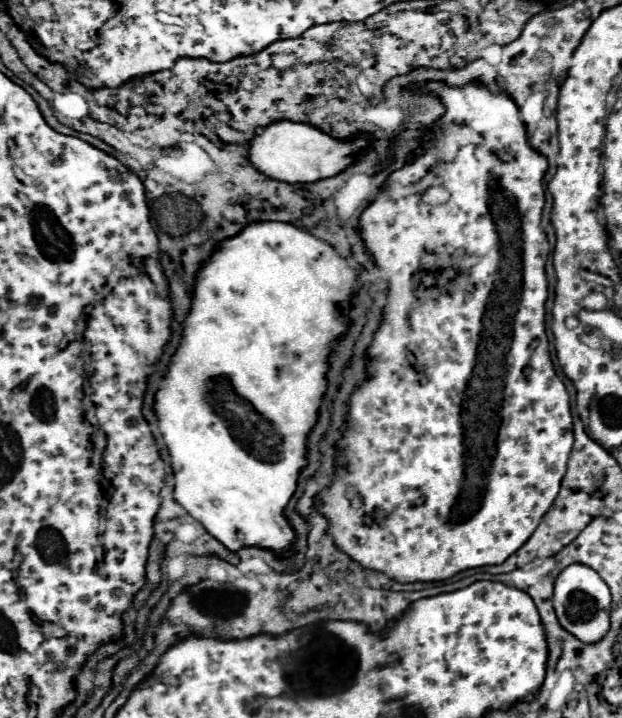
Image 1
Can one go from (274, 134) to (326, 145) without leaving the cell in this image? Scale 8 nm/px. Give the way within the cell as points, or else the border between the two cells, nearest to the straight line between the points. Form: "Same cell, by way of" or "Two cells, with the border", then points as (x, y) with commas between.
Same cell, by way of (300, 135)

